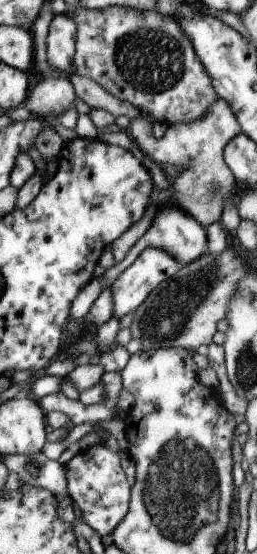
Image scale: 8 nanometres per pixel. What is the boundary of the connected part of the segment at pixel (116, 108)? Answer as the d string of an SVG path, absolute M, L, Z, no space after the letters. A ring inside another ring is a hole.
M74 72L69 79L76 91L76 96L80 100L84 100L90 108L106 110L106 112L110 112L115 117L126 116L128 121L134 120L134 118L140 115L140 111L135 106L132 106L130 102L124 102L124 100L112 96L110 92L106 92L92 78L80 76Z

